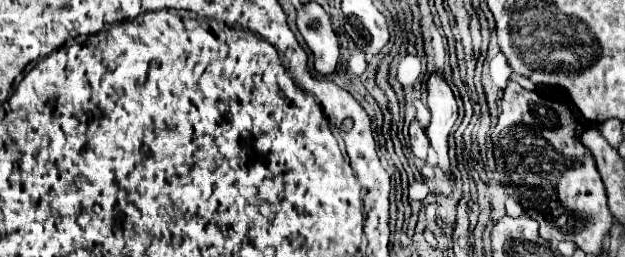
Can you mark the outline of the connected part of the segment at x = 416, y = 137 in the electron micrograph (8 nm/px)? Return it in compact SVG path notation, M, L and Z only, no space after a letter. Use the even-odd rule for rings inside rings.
M418 120L412 122L410 126L410 144L412 144L412 150L418 158L426 160L426 154L428 154L428 148L430 148L430 142L428 142L428 136L426 132L422 130L422 126L418 124Z

